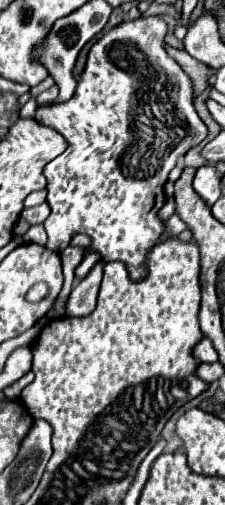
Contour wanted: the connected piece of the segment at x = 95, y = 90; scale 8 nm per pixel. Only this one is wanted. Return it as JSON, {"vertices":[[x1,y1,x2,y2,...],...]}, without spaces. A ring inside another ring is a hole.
{"vertices":[[149,16,149,18,137,18,137,20,129,20,129,22,121,22,119,26,107,30,99,40,97,44,93,44,91,52,89,52,89,58,87,58,87,66,85,66,85,72,81,74,81,80,77,84,77,90,73,94,73,100,67,100,67,102,61,102,61,104,55,104,51,108,39,108,37,114,35,114,35,120,61,132,61,136,65,136,65,140,69,142,69,148,65,154,57,156,55,160,51,160,43,174,47,178,47,204,51,206,51,214,49,218,45,220,45,230,47,230,47,248,53,250,53,252,63,252,71,238,75,234,86,234,92,238,92,249,96,250,105,262,111,262,111,260,119,260,127,266,127,270,131,272,129,276,131,278,147,278,147,268,145,268,145,262,147,262,147,254,149,250,161,242,163,234,165,234,165,220,157,218,157,212,163,208,165,204,165,192,163,192,163,186,167,182,167,176,169,172,173,170,173,166,177,164,177,158,187,154,193,146,201,144,205,138,207,138,207,126,203,124,203,120,199,118,199,114,195,112,193,108,193,82,191,78,183,72,183,68,167,54,165,50,165,36,167,36,167,24,161,16]]}

